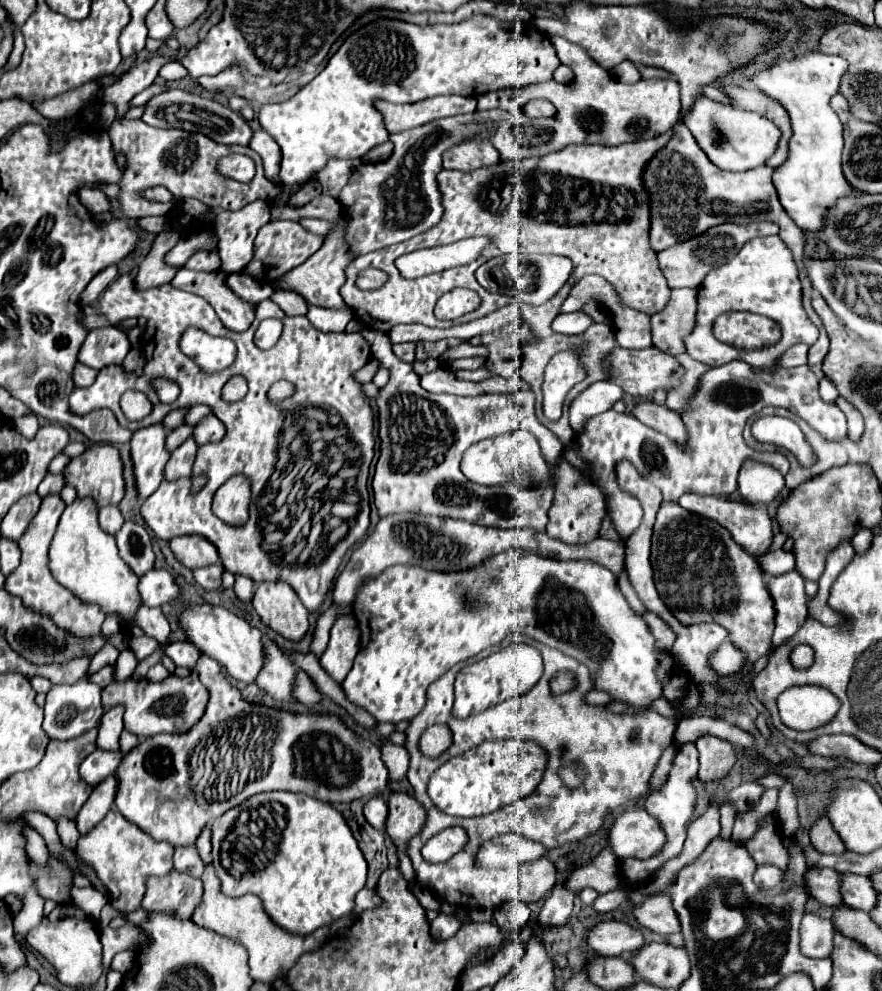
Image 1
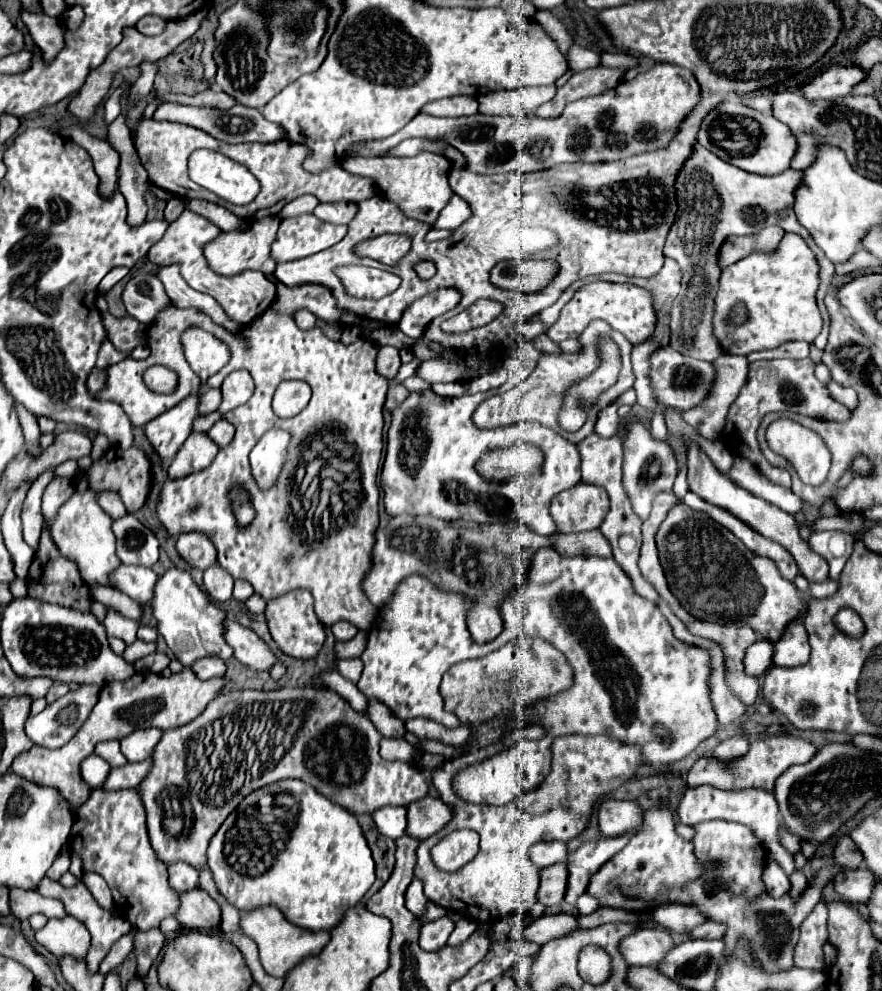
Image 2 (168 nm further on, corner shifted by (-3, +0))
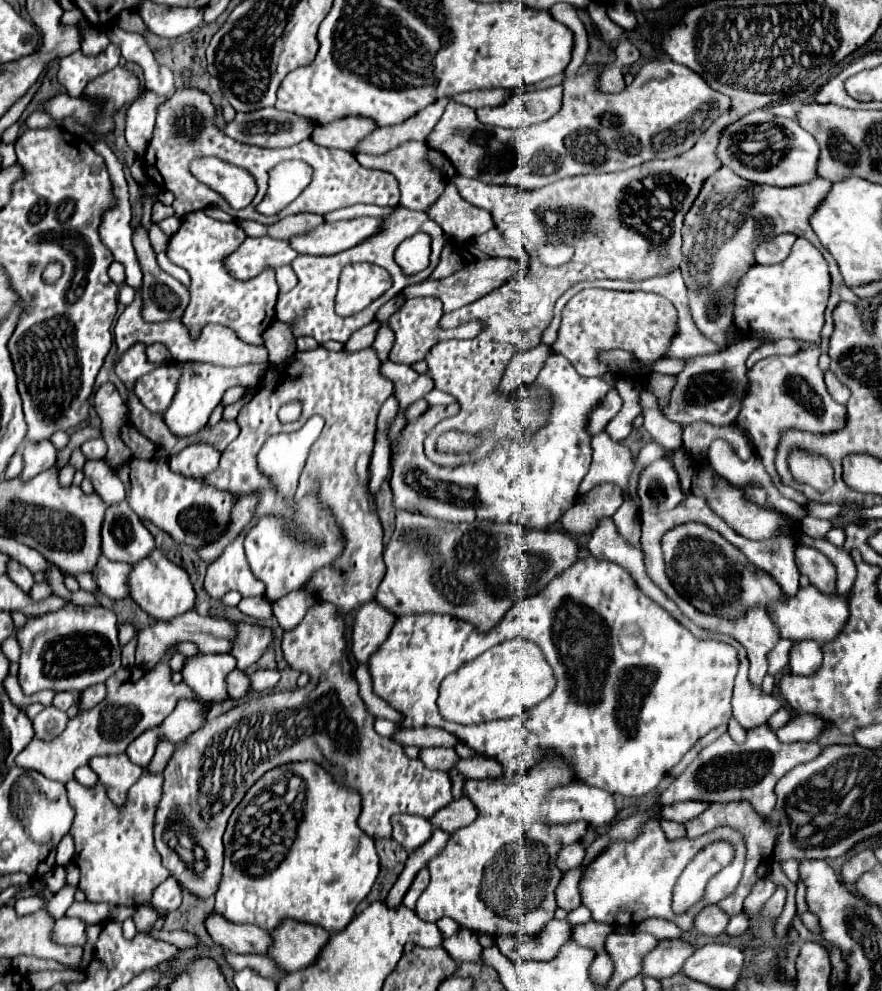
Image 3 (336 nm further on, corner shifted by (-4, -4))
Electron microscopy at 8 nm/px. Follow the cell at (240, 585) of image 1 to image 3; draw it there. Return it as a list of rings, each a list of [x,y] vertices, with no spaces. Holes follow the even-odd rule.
[[[296,590],[274,602],[274,616],[276,616],[278,624],[282,626],[282,630],[292,630],[302,622],[306,610],[312,608],[316,602],[318,602],[318,598],[314,598],[314,594]]]

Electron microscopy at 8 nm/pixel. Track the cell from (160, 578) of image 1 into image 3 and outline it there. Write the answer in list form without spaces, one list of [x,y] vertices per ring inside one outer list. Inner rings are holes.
[[[104,556],[98,558],[98,564],[92,570],[92,578],[102,594],[106,594],[112,600],[126,598],[128,588],[126,588],[126,578],[128,578],[130,566],[124,562],[112,562]]]

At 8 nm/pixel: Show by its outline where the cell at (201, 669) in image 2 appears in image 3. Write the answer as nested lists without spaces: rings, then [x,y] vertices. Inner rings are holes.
[[[232,670],[232,674],[228,674],[228,692],[234,700],[242,700],[244,696],[248,696],[252,692],[248,674],[242,670]]]

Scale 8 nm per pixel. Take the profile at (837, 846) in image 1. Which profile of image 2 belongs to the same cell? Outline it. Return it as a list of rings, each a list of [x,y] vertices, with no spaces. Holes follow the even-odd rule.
[[[839,836],[837,842],[835,842],[835,848],[833,848],[833,858],[837,864],[845,866],[845,868],[859,868],[863,864],[863,856],[861,852],[857,850],[857,846],[851,842],[849,836]]]

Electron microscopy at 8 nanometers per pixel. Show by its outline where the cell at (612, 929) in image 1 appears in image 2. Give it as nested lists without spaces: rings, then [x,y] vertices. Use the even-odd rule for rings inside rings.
[[[637,928],[619,942],[619,952],[629,966],[655,966],[673,944],[671,934],[665,930]]]

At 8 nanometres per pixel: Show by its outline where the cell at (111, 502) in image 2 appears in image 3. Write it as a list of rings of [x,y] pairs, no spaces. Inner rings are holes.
[[[86,460],[84,464],[84,476],[92,480],[96,494],[104,498],[106,504],[116,504],[126,498],[124,484],[114,468],[106,464],[106,460]]]

